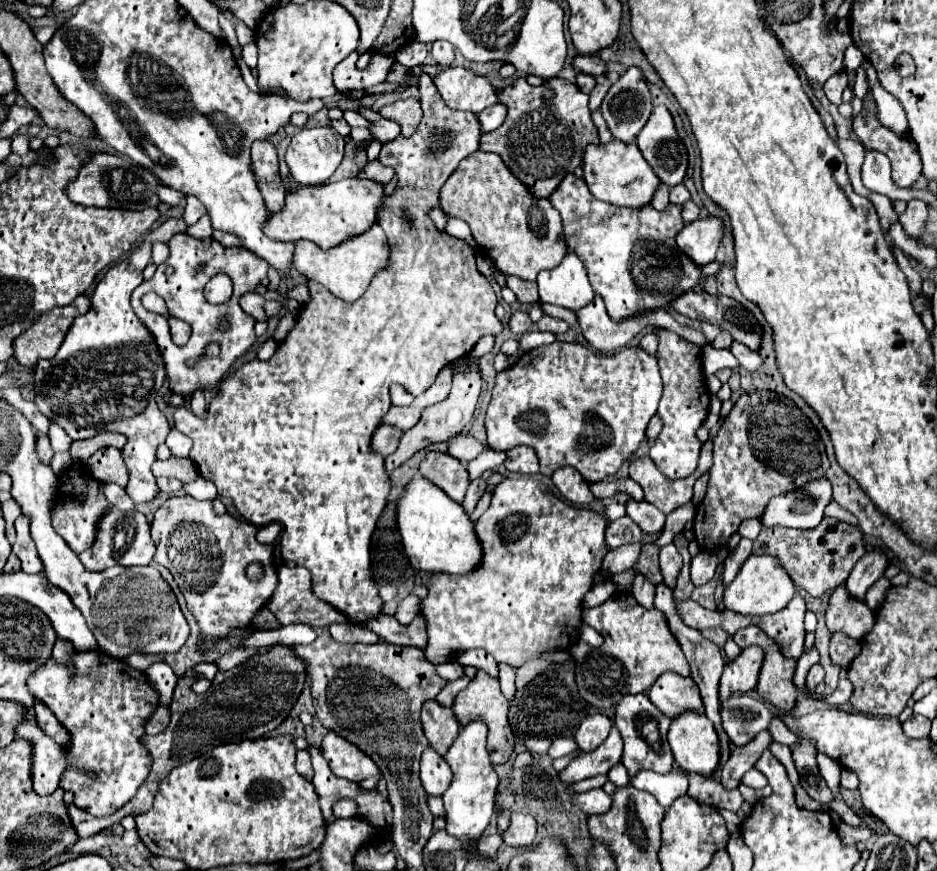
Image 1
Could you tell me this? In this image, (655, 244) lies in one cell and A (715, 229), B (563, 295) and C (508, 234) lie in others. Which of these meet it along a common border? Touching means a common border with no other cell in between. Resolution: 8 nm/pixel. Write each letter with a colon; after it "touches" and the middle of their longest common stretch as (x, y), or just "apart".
A: touches (682, 251)
B: touches (584, 269)
C: touches (561, 224)

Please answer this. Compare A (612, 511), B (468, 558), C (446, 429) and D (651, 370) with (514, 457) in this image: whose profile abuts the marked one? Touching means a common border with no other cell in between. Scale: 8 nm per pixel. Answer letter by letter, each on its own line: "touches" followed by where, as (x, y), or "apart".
A: apart
B: apart
C: apart
D: touches (531, 450)

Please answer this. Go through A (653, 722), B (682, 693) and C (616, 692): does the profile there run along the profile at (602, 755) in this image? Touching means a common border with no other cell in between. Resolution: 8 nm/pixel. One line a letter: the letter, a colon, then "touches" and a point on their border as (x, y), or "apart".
A: touches (622, 740)
B: apart
C: apart

